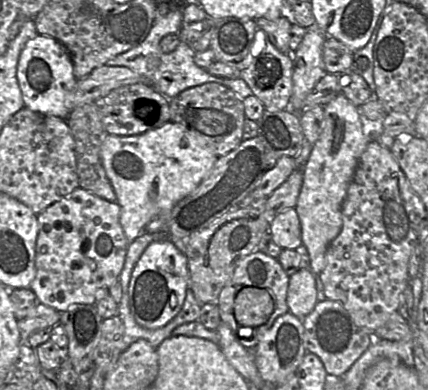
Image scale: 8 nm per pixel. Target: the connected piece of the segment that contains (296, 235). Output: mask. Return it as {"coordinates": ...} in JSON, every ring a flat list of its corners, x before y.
{"coordinates":[[295,208,277,214,269,227,273,239,282,249,295,250,302,244,302,229]]}

